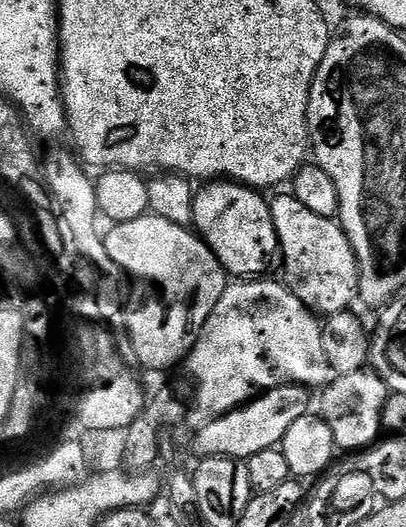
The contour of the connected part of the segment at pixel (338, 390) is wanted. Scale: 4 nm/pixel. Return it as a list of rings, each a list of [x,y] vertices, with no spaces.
[[[364,369],[348,375],[335,375],[331,382],[322,388],[321,417],[329,425],[329,429],[333,429],[333,441],[340,452],[362,452],[380,438],[378,435],[383,431],[383,410],[388,394],[383,378],[373,369]]]

